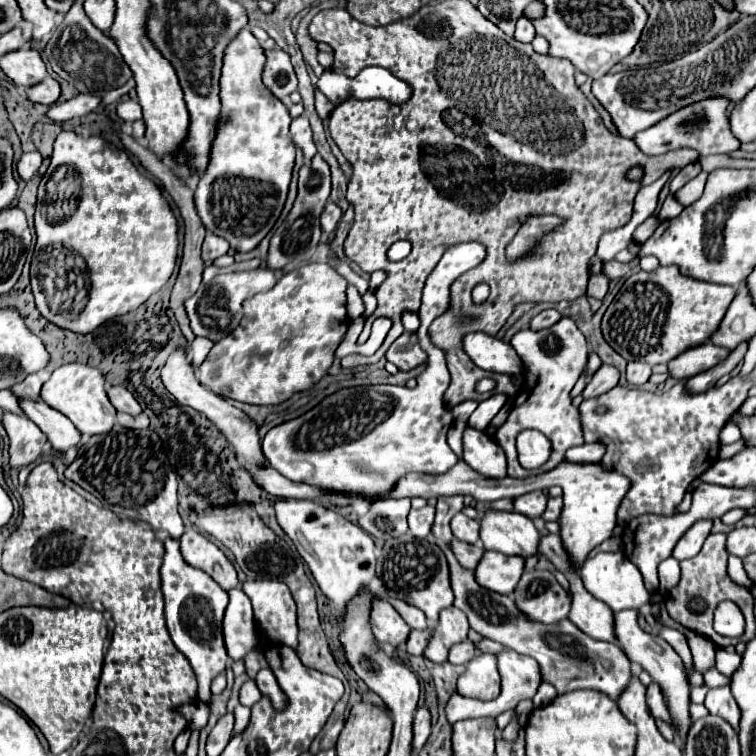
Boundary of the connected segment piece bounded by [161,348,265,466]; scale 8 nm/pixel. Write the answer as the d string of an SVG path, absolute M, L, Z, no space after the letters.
M175 348L163 370L161 370L161 380L165 384L165 388L175 396L175 400L181 404L181 406L191 406L199 412L203 412L227 438L227 442L233 446L235 454L239 458L243 458L247 462L247 466L255 466L255 462L263 462L265 464L265 458L263 458L263 452L261 452L261 440L259 440L259 434L257 434L257 424L247 416L243 414L239 408L235 408L229 400L217 396L215 392L203 388L199 384L199 380L195 378L195 370L193 370L193 364L191 364L191 358L187 356L187 352L183 348Z

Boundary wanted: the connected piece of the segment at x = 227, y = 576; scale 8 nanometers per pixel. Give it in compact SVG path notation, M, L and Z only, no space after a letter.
M187 530L181 536L181 552L191 566L211 574L211 578L215 578L223 590L231 590L239 584L233 562L203 534Z

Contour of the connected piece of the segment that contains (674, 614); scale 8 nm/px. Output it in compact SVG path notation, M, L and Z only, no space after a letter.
M709 534L701 552L691 558L691 560L683 560L681 562L681 580L679 584L667 594L667 612L669 616L683 624L685 628L703 634L705 638L713 640L717 646L729 646L729 644L739 644L739 638L725 638L719 636L713 630L713 610L717 606L717 602L721 600L733 600L745 617L746 629L744 633L745 642L749 642L755 636L755 620L753 620L753 596L749 592L749 588L735 584L729 574L727 574L727 548L725 548L725 540L727 534Z

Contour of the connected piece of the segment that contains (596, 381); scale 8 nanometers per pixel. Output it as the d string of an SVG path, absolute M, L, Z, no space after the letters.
M603 364L591 378L591 382L585 386L583 390L583 398L597 398L605 392L609 392L611 388L615 388L619 382L619 370L615 370L613 366Z

